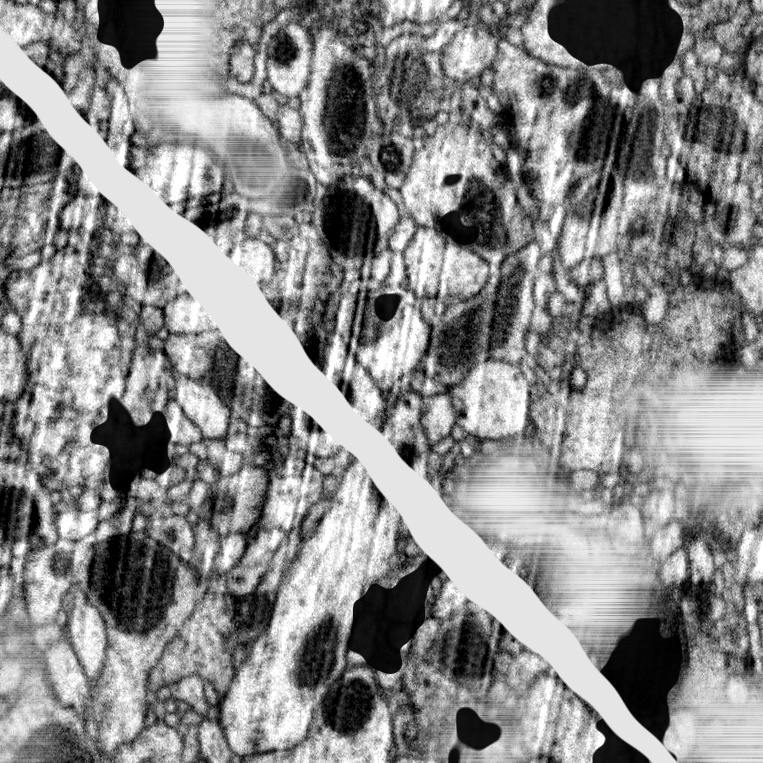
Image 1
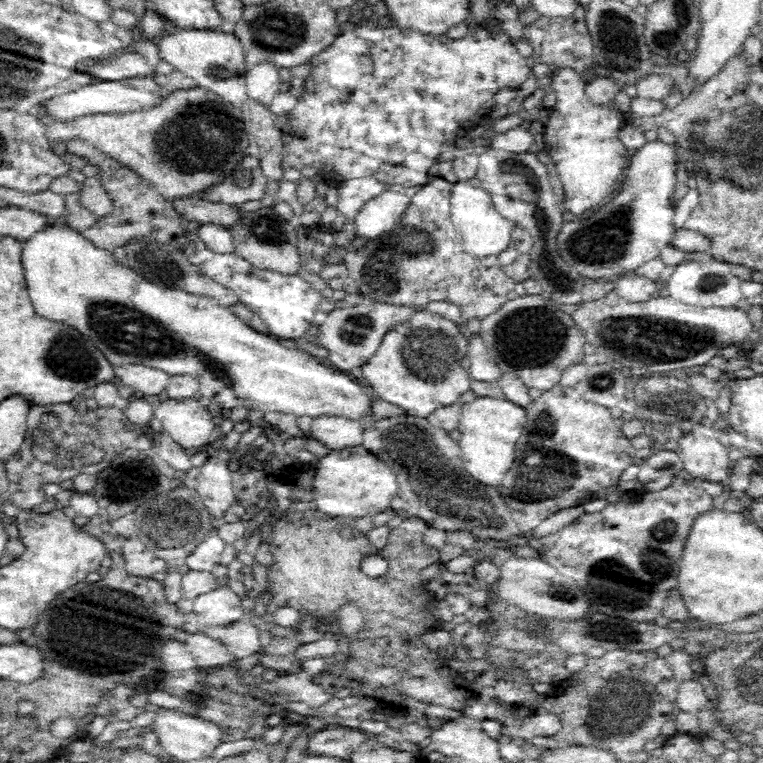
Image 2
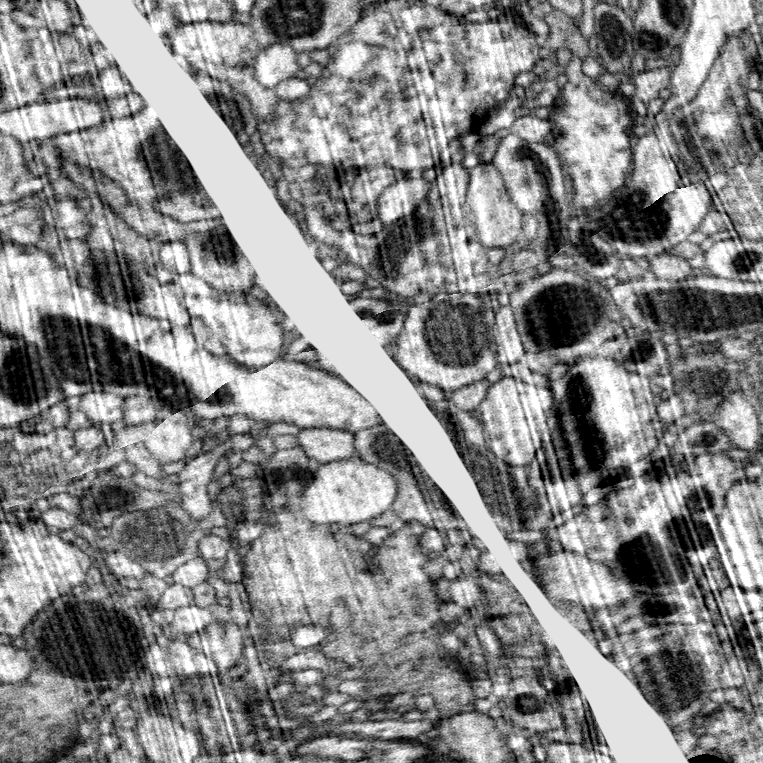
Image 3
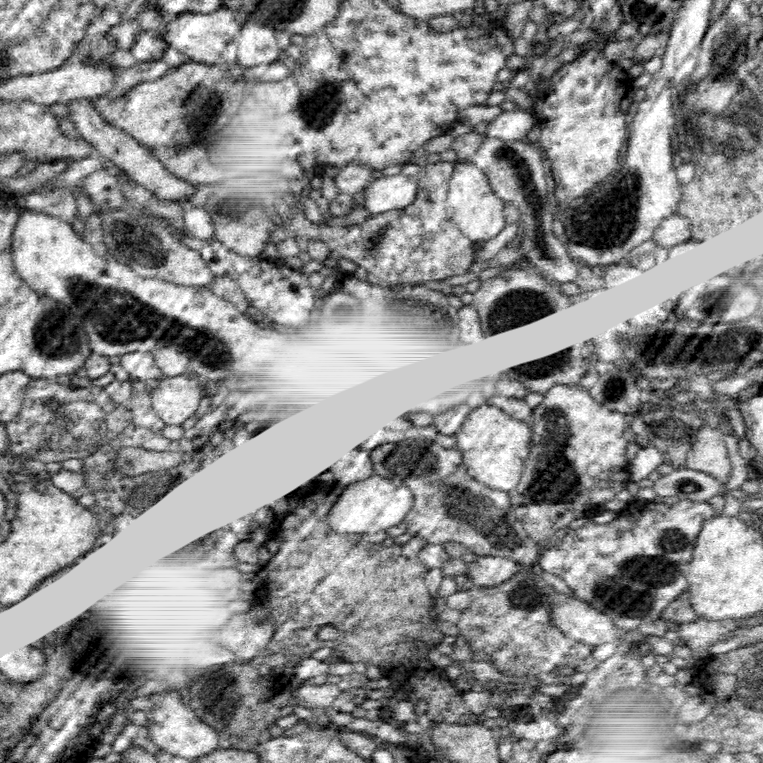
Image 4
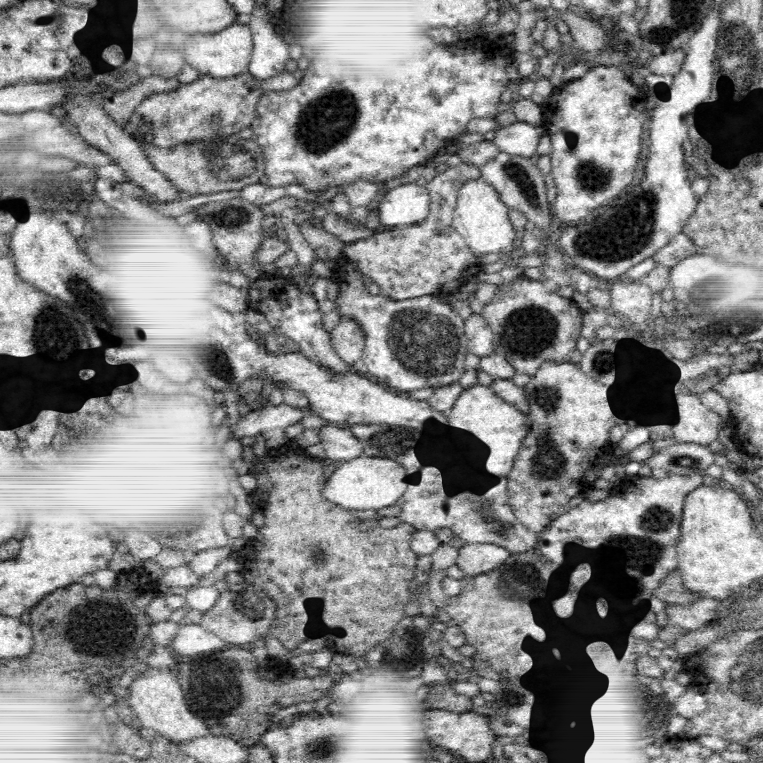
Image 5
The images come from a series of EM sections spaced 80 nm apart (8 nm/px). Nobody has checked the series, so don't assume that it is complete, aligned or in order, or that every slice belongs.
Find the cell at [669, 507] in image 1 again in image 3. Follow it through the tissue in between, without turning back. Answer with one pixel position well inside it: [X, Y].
[225, 642]

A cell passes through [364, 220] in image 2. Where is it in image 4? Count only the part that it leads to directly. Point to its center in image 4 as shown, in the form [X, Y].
[387, 193]

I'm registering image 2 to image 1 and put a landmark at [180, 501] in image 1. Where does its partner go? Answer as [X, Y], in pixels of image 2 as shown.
[279, 194]

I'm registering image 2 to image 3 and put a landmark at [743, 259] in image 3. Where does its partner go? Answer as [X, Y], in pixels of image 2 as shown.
[707, 281]

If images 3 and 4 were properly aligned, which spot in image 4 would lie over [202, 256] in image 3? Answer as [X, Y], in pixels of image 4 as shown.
[229, 221]

